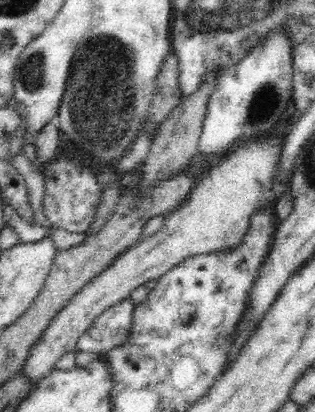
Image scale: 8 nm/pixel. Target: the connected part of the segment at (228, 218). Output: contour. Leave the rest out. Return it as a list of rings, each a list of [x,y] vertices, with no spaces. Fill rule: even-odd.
[[[284,135],[271,136],[262,141],[247,140],[220,159],[219,164],[210,169],[210,175],[192,189],[188,199],[165,216],[162,228],[122,251],[104,271],[90,279],[66,301],[66,305],[50,319],[40,339],[28,349],[26,361],[19,374],[34,383],[41,380],[54,369],[64,353],[74,349],[76,341],[86,333],[97,316],[115,303],[128,298],[139,285],[164,275],[184,257],[200,253],[220,253],[224,249],[238,247],[238,243],[248,233],[248,223],[256,209],[260,205],[266,205],[266,201],[274,204],[288,191],[288,183],[278,182],[274,178],[282,143]]]

